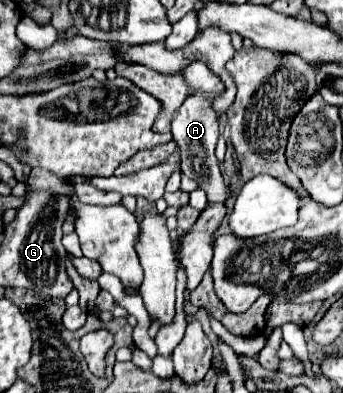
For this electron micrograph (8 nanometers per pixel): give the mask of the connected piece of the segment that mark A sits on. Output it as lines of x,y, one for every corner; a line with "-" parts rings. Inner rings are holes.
201,62
189,64
189,68
185,68
185,72
183,72
183,78
191,84
195,94
183,102
181,110
177,112
177,116
173,118
173,124
171,124
173,138
181,148
181,160
183,160
181,172
197,182
197,186
207,194
209,204
217,204
217,202
225,204
231,198
231,188
225,184
221,168
219,168
219,160
215,158
219,124
217,124
217,116
211,106
213,98
219,92
223,92
223,82
207,68
207,64
201,64

